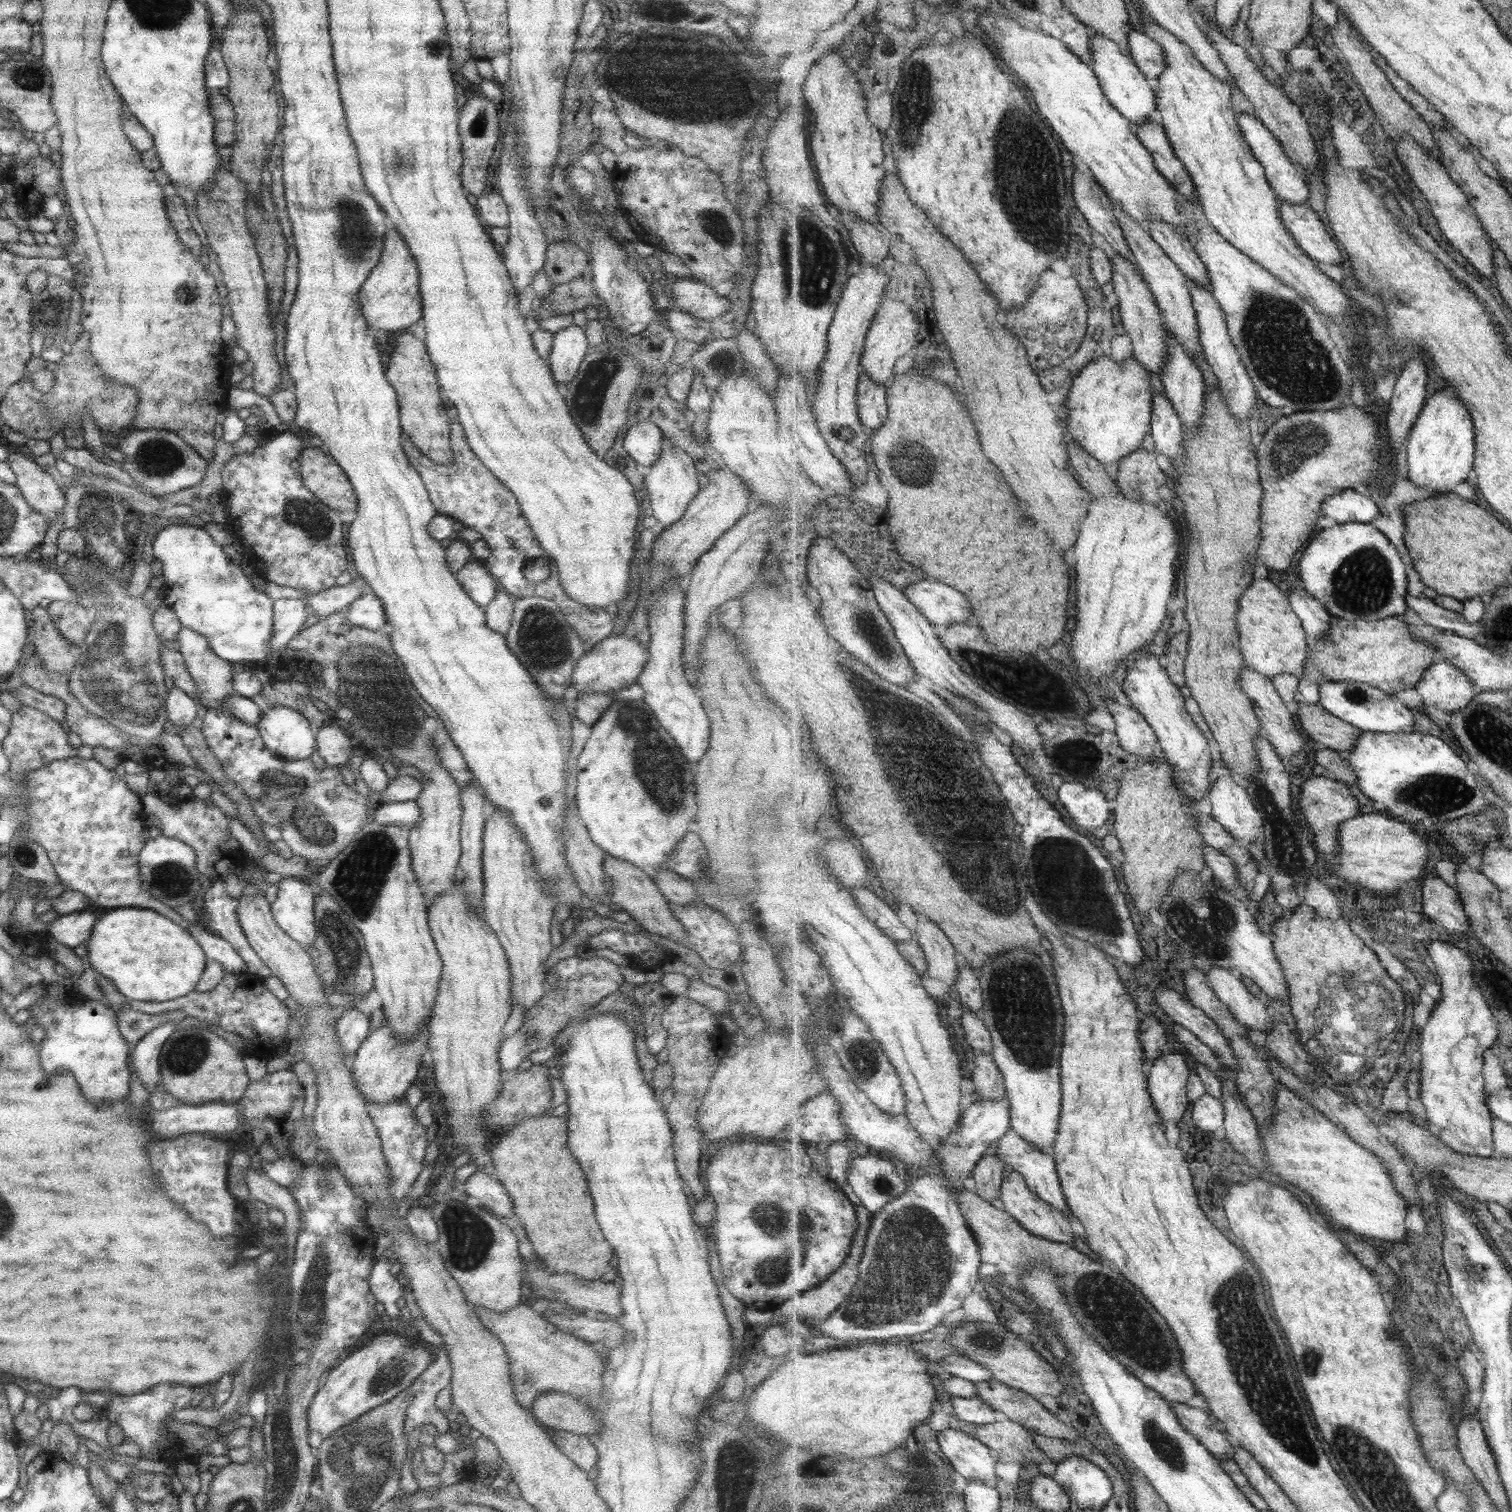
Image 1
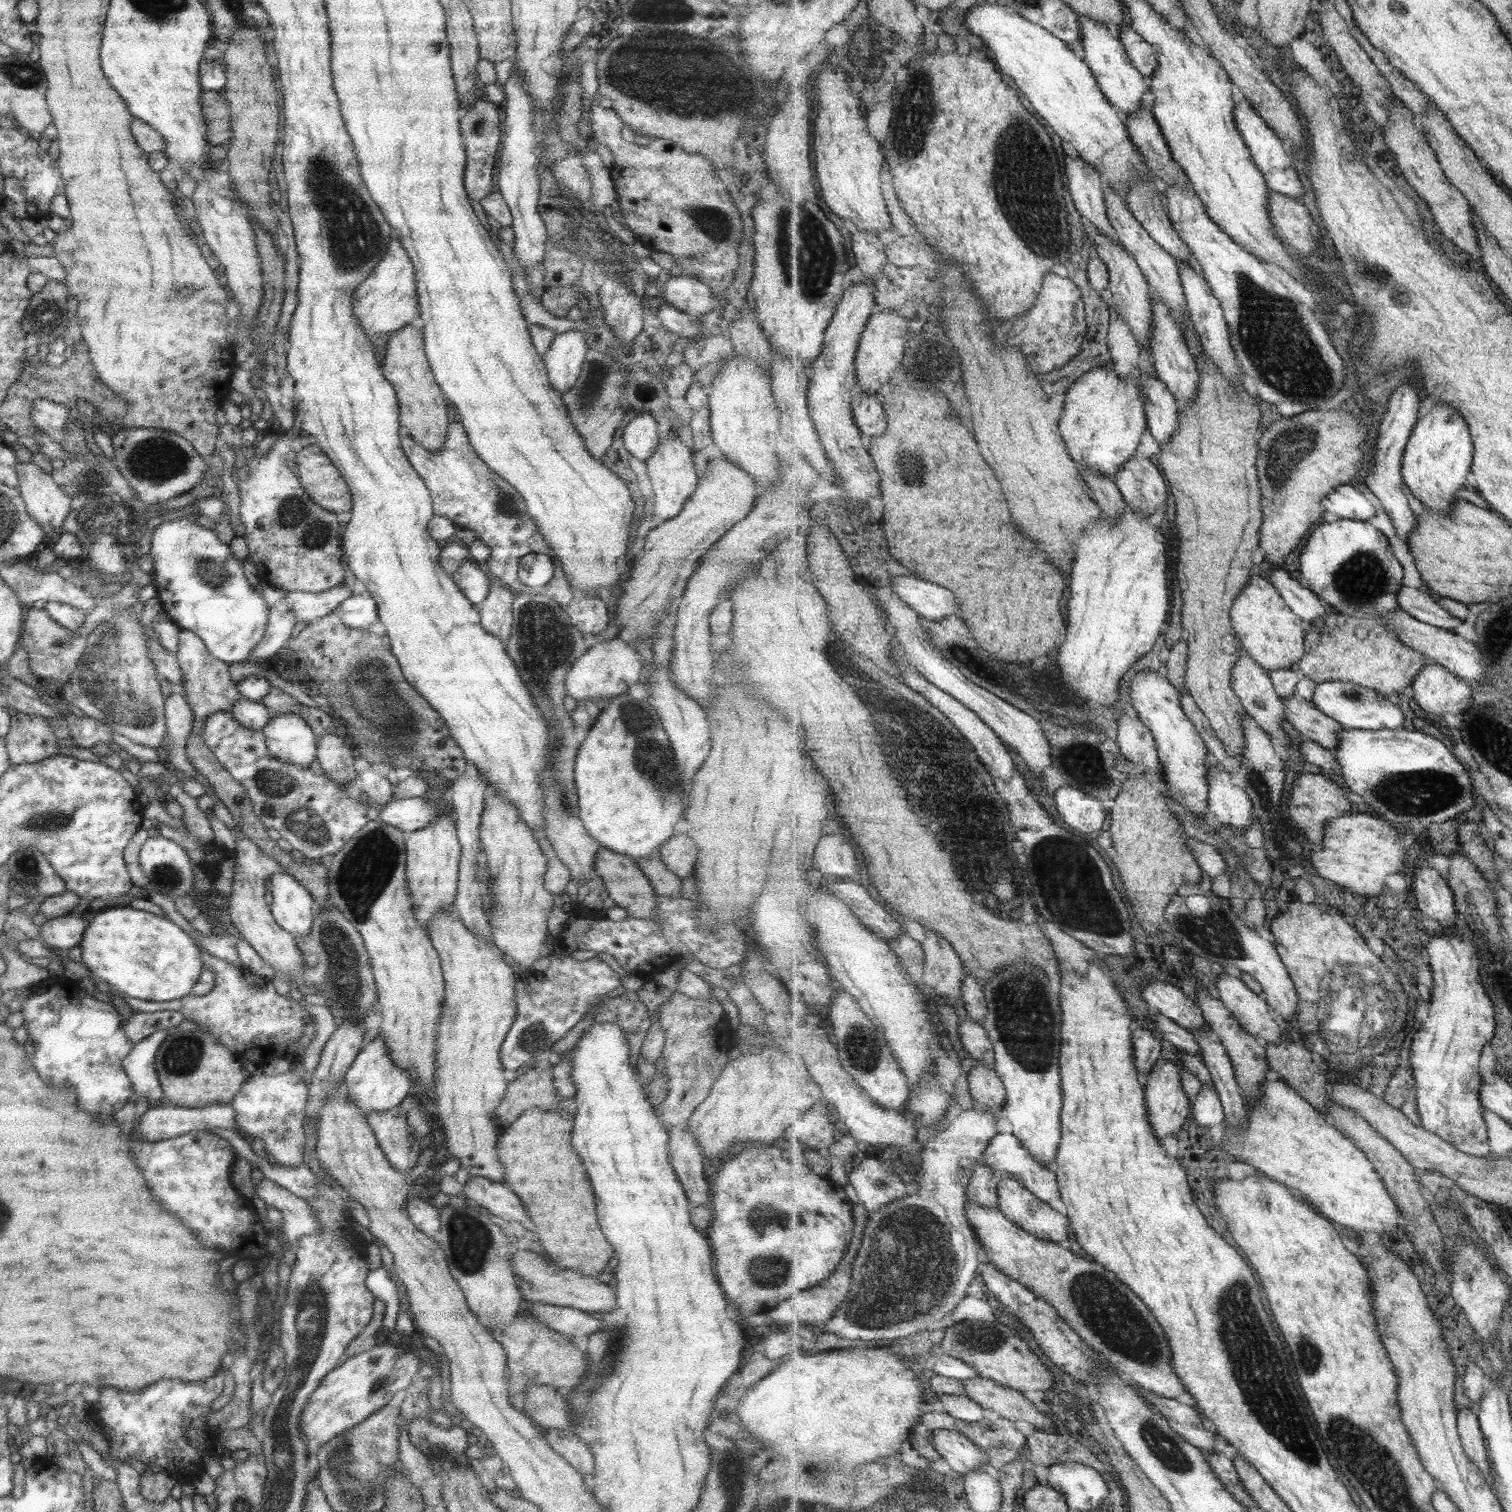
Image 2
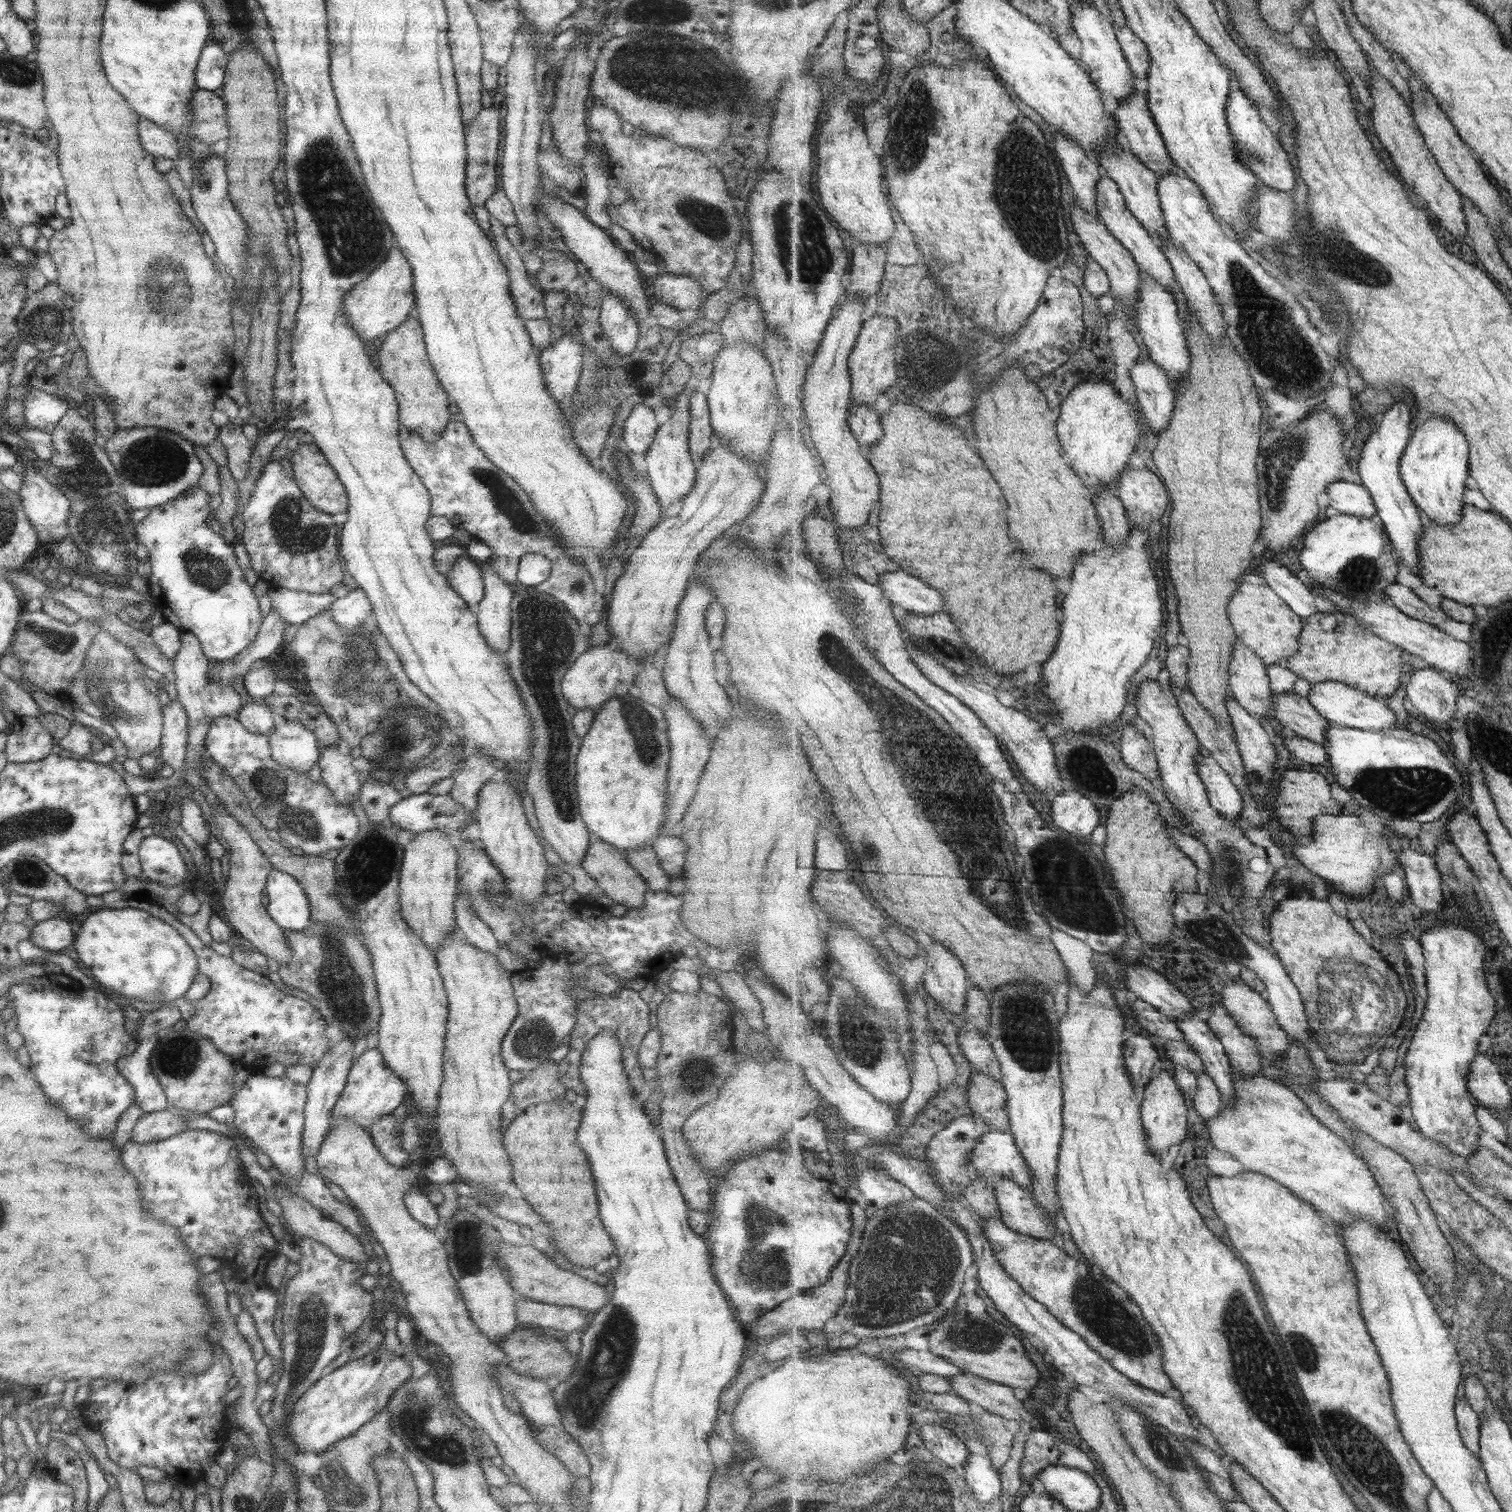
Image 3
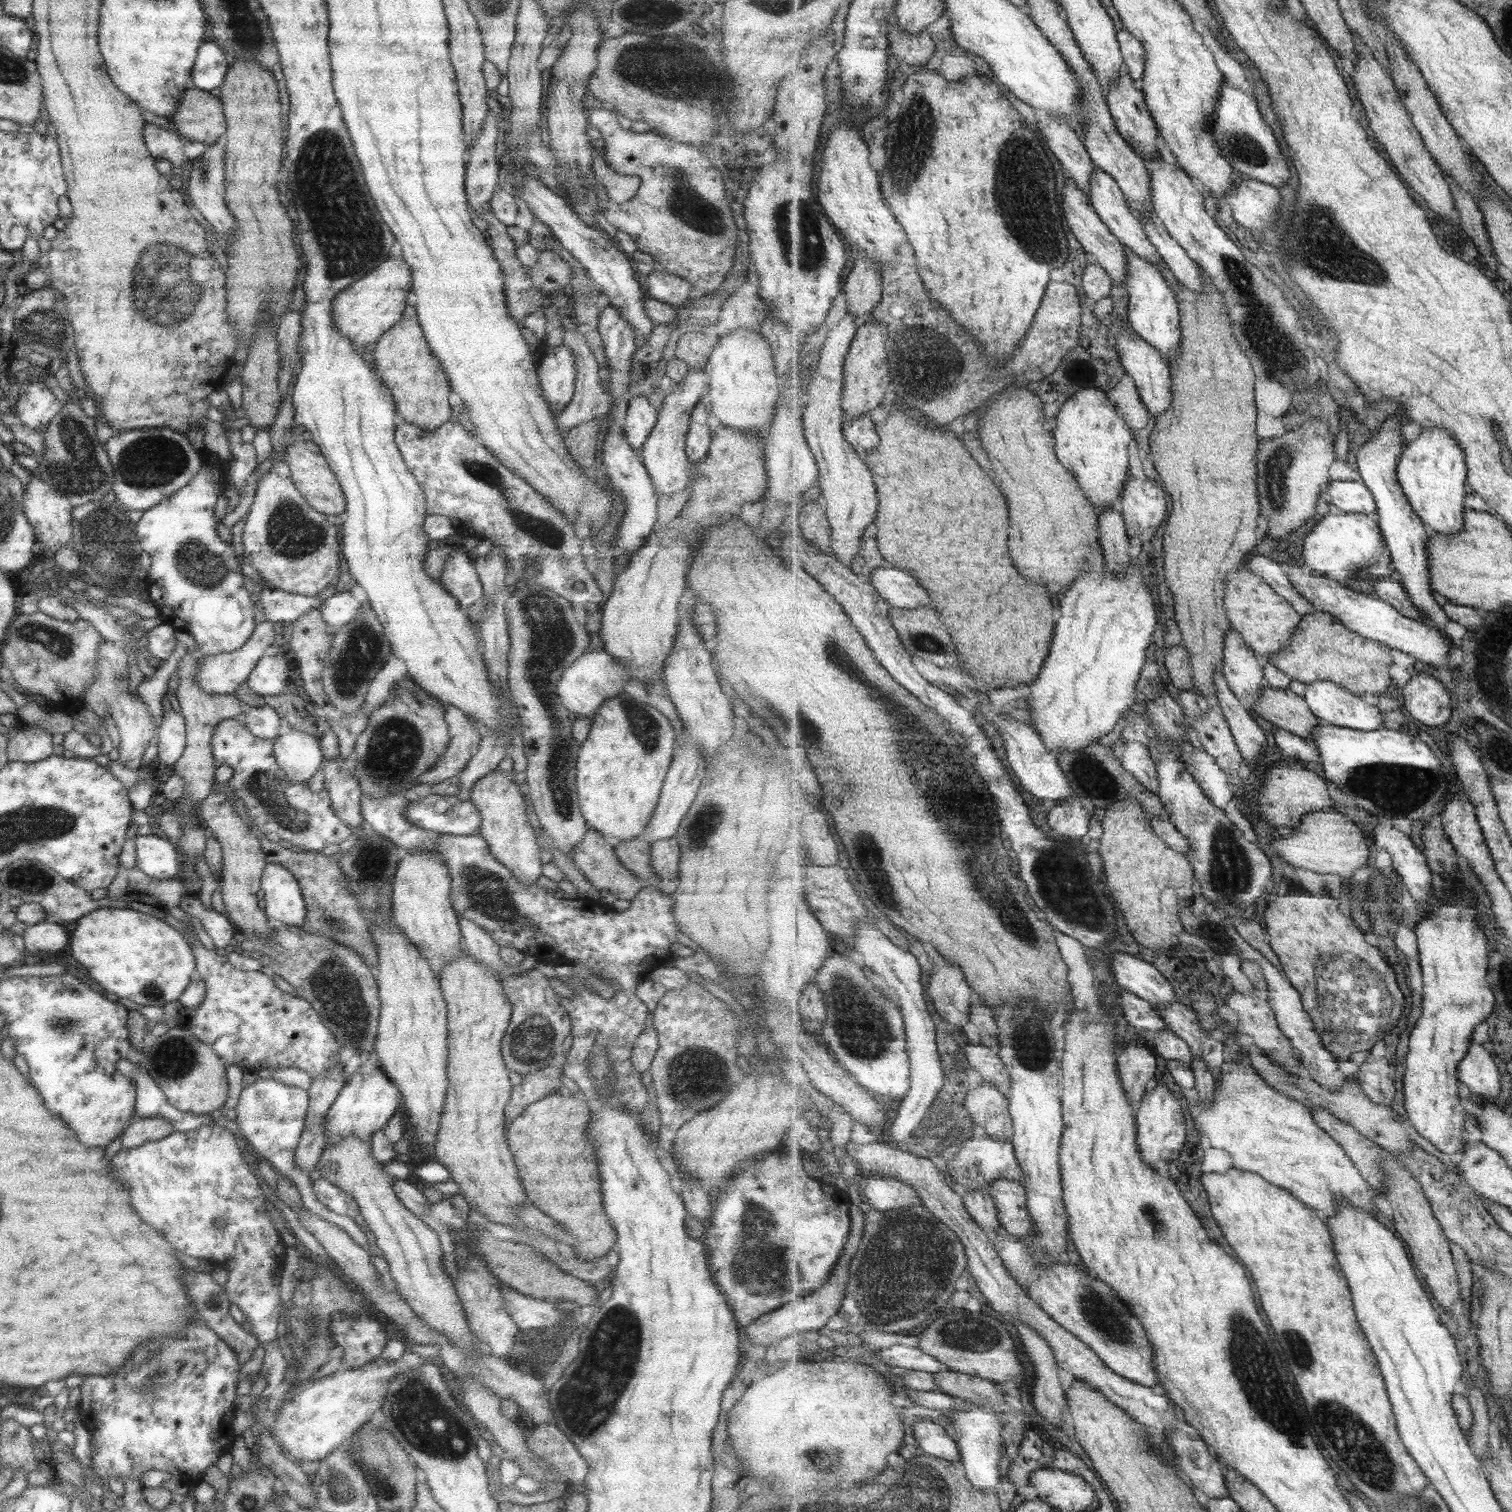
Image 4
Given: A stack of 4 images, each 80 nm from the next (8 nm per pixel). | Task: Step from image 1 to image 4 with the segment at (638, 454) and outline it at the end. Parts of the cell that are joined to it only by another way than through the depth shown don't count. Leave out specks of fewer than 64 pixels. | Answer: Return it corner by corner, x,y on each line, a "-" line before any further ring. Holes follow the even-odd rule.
634,396
627,404
623,404
625,409
622,433
625,442
631,448
637,450
643,446
647,440
649,432
656,424
656,412
644,396

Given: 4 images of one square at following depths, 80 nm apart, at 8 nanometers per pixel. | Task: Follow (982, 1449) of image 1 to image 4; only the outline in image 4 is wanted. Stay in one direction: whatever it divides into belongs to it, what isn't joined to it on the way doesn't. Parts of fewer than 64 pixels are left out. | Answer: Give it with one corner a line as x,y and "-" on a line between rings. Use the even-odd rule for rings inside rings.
917,1419
912,1424
914,1437
926,1455
951,1462
960,1462
961,1451
953,1434
942,1425
929,1419

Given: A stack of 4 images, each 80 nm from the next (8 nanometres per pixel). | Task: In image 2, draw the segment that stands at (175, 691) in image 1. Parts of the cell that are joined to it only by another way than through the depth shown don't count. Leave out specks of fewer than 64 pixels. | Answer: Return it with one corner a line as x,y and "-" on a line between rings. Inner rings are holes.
171,693
164,700
164,725
167,750
161,752
168,768
179,770
187,778
196,778
197,772
185,754
187,737
192,734
193,715
182,693

